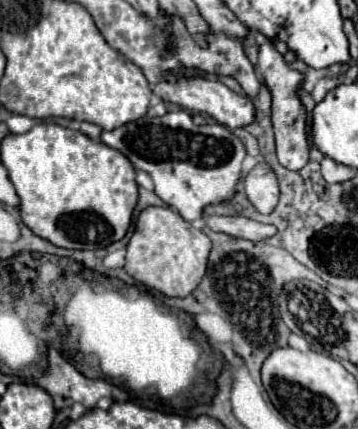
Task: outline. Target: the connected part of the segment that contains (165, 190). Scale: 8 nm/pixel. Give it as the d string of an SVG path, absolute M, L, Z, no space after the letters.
M186 109L168 111L164 117L142 117L104 131L100 141L124 153L136 169L146 171L154 179L156 195L166 205L176 207L186 221L200 219L206 205L224 203L234 197L246 157L246 147L232 129L220 123L198 127Z

